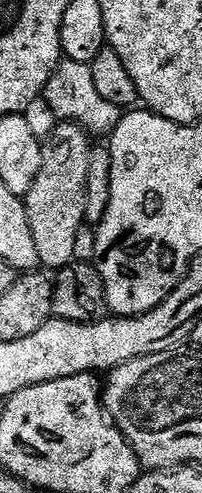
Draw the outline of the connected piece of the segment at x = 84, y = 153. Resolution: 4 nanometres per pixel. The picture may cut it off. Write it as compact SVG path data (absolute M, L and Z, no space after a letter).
M60 121L51 135L43 140L38 177L34 177L30 193L23 196L41 268L59 269L74 260L74 240L78 238L78 229L86 223L86 173L90 173L90 153L93 149L88 139L89 132L77 123Z

